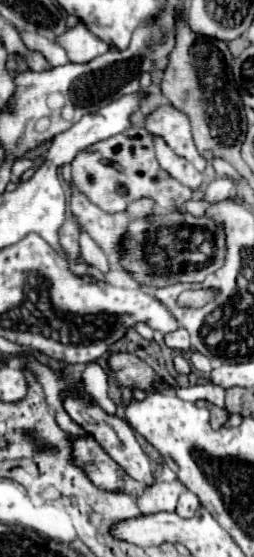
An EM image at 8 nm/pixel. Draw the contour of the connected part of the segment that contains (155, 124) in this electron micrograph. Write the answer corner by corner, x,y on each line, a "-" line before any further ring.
160,106
146,118
146,128
148,132
162,136
178,156
190,160
200,172
206,170
208,160
200,156
190,132
188,118
180,110
176,110
174,106

